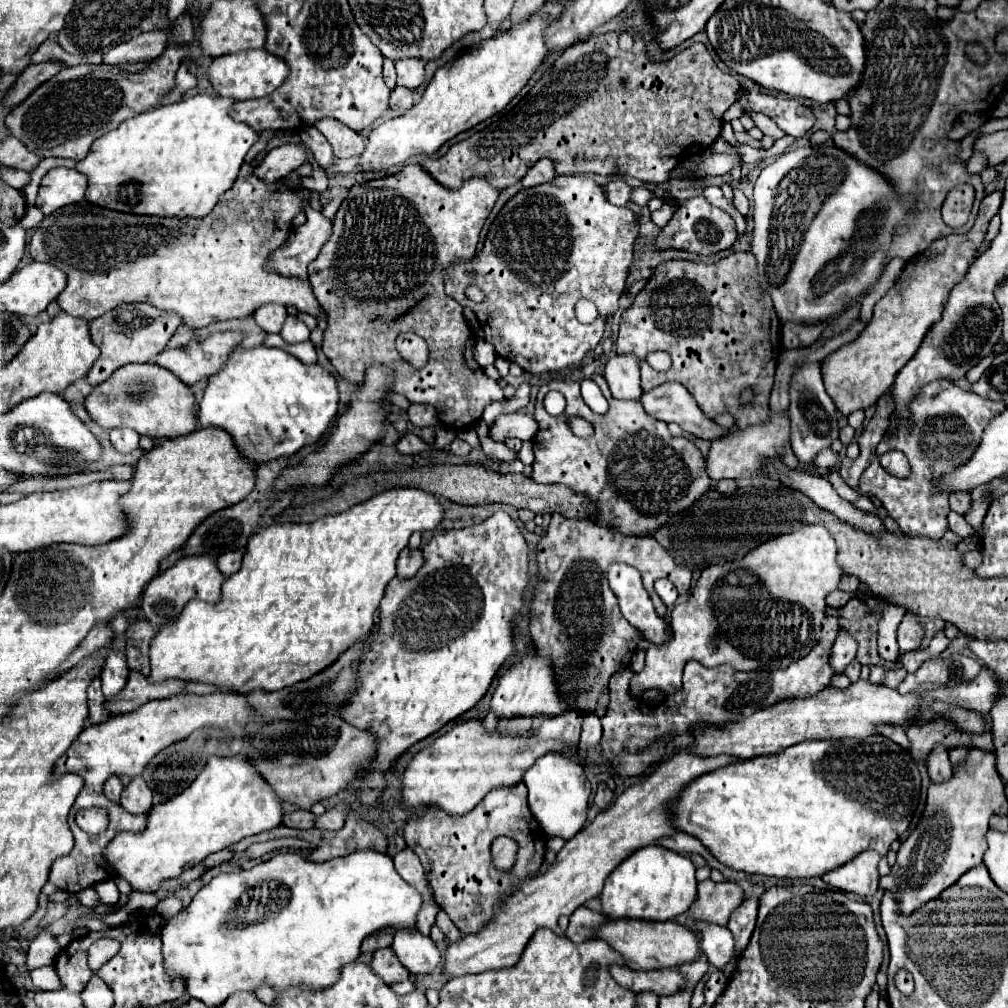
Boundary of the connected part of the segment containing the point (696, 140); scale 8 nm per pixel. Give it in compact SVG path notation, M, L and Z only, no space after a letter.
M634 32L634 48L618 50L618 36L592 36L568 48L558 62L536 82L530 94L508 114L488 128L456 142L442 158L424 158L420 166L444 188L456 190L468 178L484 176L496 190L504 190L522 180L526 170L542 158L554 160L556 174L602 174L632 176L642 182L662 184L668 172L688 156L704 154L722 132L722 116L736 100L738 80L722 72L706 46L690 46L668 62L648 62L642 38Z

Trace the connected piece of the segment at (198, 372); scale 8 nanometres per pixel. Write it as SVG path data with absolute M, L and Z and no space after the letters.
M216 332L202 342L190 342L184 348L166 348L154 362L168 368L184 384L192 386L202 378L210 378L224 368L228 356L240 346L242 332Z

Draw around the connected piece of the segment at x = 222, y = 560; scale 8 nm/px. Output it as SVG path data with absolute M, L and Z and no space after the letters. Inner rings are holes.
M234 550L234 552L224 552L224 554L220 554L218 556L218 570L228 578L228 576L232 576L234 572L238 572L240 570L240 566L242 566L242 556L244 556L244 552L242 550Z

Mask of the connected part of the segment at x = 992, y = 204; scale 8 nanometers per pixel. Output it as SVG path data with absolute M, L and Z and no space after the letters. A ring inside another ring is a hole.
M994 190L982 200L976 224L970 232L962 236L938 238L920 256L914 256L904 266L900 278L890 288L890 292L876 302L874 316L870 324L866 324L866 328L858 334L858 338L822 360L826 392L836 404L838 412L848 416L856 410L866 410L868 406L876 404L884 392L892 388L896 374L914 356L928 328L940 320L950 290L956 286L956 282L962 280L962 276L974 262L976 250L986 236L990 220L998 214L1000 204L1002 192Z

